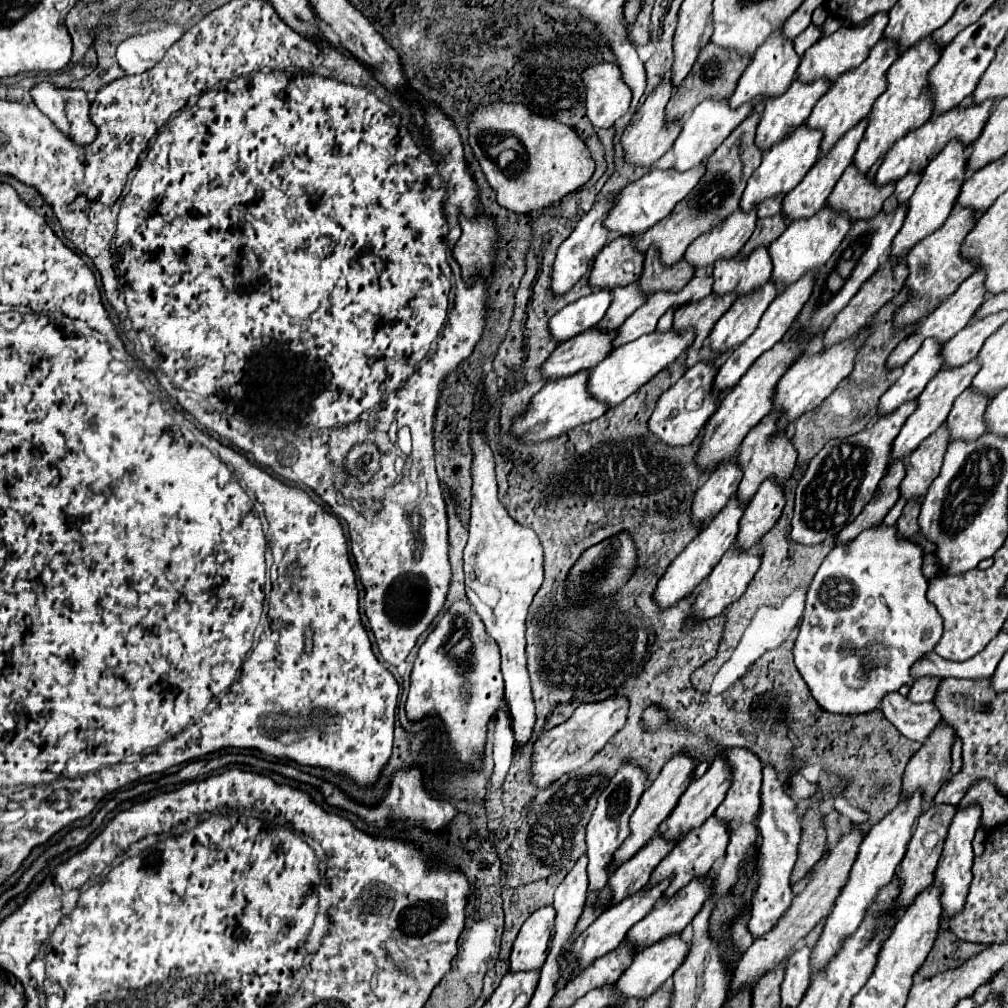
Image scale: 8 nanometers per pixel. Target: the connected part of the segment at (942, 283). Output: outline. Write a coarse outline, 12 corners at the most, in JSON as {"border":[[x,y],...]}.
{"border":[[954,208],[906,256],[912,290],[896,328],[928,316],[976,268],[962,256],[978,216]]}

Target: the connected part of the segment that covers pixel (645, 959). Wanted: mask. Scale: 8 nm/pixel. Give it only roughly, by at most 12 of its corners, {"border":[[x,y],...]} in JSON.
{"border":[[664,936],[636,954],[618,992],[644,1000],[676,972],[690,942]]}

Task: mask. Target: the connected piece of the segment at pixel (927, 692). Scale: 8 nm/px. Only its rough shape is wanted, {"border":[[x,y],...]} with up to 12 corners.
{"border":[[922,676],[912,684],[912,702],[932,702],[942,680]]}

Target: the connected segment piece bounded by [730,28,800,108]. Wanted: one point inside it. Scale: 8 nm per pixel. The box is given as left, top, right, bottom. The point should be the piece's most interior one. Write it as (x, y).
(773, 67)

